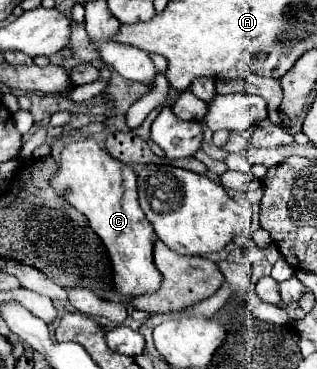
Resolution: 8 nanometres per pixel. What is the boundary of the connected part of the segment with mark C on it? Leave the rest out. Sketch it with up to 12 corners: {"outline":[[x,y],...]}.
{"outline":[[92,136],[64,146],[54,192],[82,212],[114,286],[160,288],[136,172]]}

